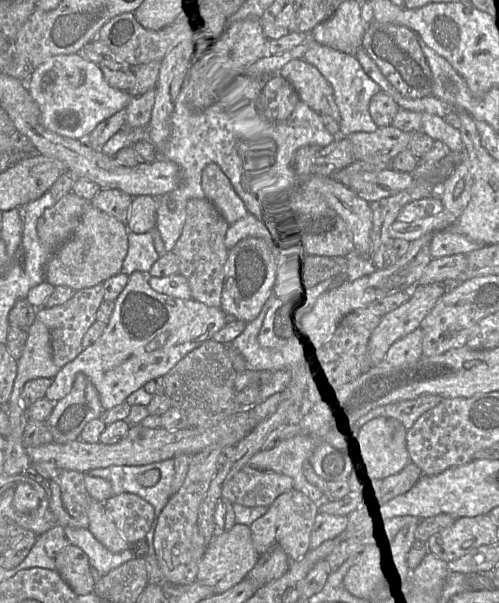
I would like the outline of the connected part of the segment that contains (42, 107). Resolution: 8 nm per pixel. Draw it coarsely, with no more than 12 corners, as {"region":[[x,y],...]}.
{"region":[[81,53],[51,57],[26,88],[43,126],[85,140],[125,109]]}

